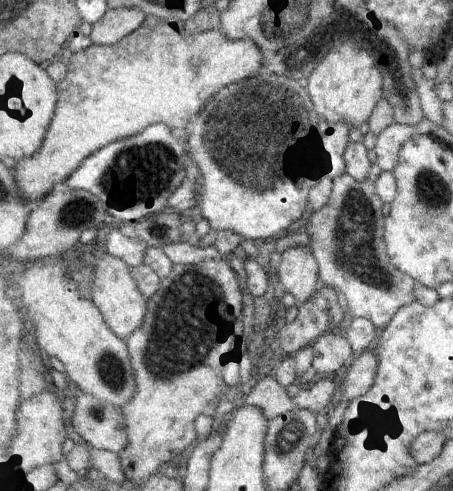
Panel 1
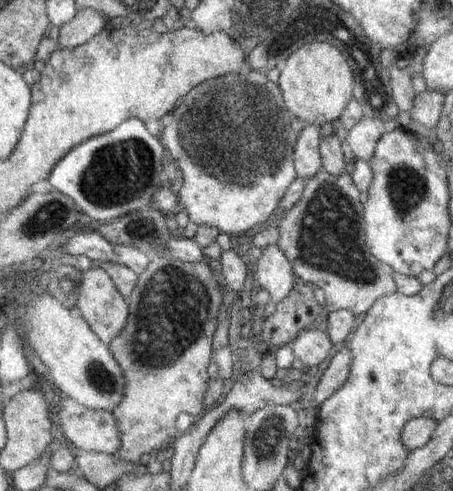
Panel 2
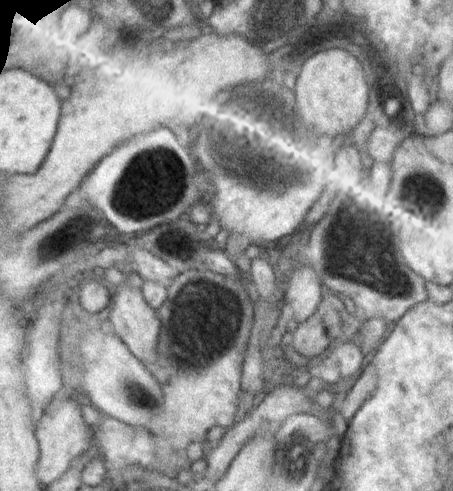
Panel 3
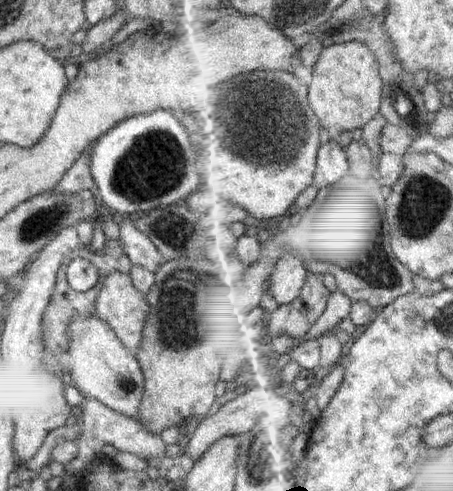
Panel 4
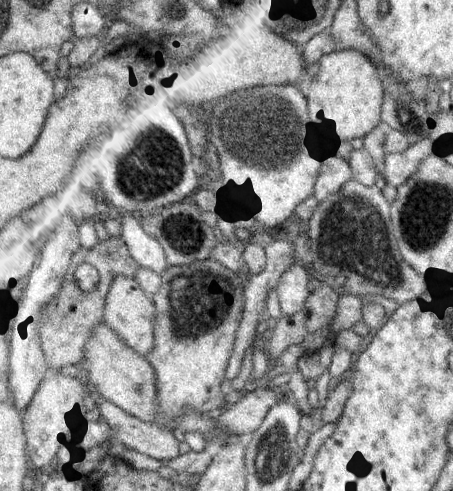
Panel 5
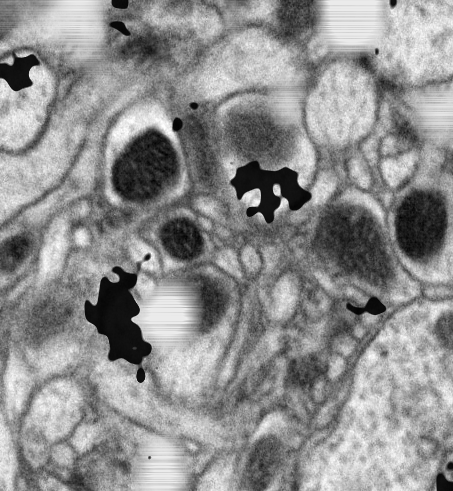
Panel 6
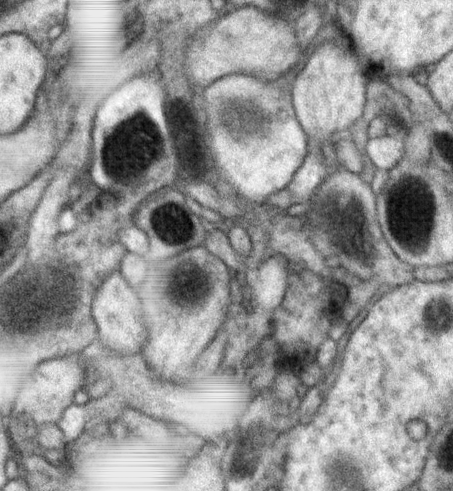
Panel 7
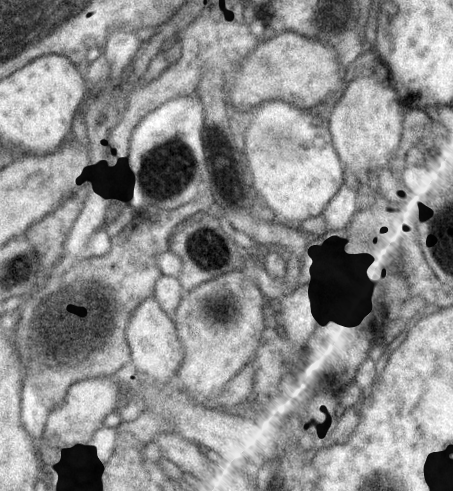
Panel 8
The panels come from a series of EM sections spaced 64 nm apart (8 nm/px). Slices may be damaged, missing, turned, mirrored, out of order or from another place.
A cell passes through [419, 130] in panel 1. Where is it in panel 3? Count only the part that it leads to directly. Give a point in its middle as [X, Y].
[384, 141]

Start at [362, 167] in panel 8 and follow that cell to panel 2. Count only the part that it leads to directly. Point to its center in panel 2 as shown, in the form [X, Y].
[317, 84]

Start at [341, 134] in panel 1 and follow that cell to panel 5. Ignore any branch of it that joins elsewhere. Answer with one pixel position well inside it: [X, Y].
[334, 173]

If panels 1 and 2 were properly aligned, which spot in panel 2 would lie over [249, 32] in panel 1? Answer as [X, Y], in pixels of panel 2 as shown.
[220, 28]

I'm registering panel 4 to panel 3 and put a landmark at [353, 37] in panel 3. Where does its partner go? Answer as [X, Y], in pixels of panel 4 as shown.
[372, 31]

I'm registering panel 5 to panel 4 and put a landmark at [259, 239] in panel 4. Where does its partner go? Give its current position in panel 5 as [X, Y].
[266, 248]

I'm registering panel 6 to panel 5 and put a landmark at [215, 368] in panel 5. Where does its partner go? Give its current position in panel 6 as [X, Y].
[211, 372]

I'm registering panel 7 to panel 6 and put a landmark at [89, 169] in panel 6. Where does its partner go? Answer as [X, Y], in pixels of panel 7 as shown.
[78, 153]

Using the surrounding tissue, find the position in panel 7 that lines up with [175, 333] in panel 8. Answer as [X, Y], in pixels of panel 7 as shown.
[142, 309]

